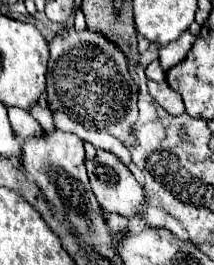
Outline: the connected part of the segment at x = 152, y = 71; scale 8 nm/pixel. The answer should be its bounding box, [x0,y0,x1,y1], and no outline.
[145,60,165,82]

